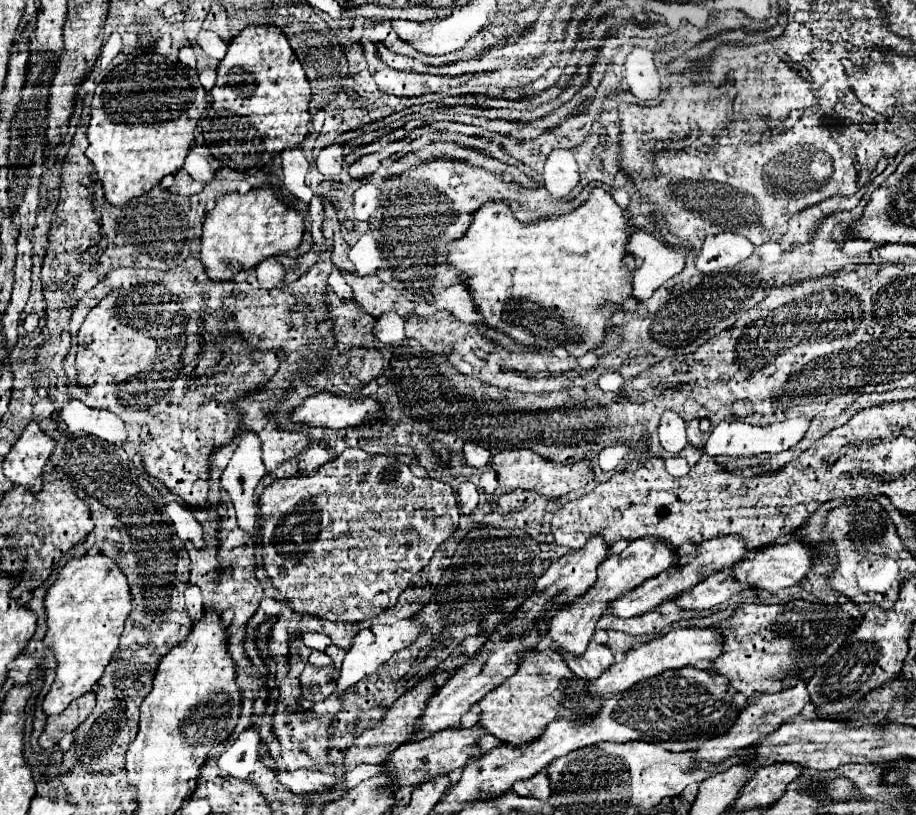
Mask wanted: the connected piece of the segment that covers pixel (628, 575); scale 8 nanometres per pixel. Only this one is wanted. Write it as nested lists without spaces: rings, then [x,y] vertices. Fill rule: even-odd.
[[[652,537],[632,541],[622,555],[610,555],[600,563],[598,581],[594,583],[594,587],[586,595],[582,595],[578,601],[574,601],[572,605],[560,609],[558,615],[550,619],[548,635],[564,651],[568,651],[572,655],[582,655],[584,649],[588,647],[588,641],[594,635],[598,619],[606,613],[606,607],[612,601],[620,599],[624,593],[628,593],[630,589],[636,589],[636,585],[640,585],[642,581],[656,577],[670,565],[676,565],[676,561],[678,561],[678,557],[674,555],[674,549],[668,549],[668,545],[664,545],[662,541],[652,541]]]

